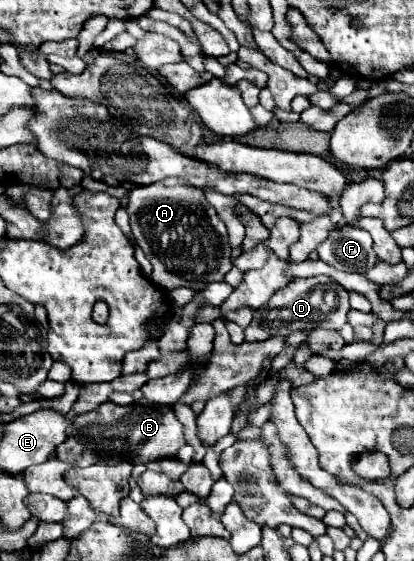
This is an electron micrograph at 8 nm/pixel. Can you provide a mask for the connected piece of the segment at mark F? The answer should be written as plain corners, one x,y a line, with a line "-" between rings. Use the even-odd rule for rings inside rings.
350,225
334,229
316,251
322,261
348,273
366,273
366,269
372,269
378,263
370,233

